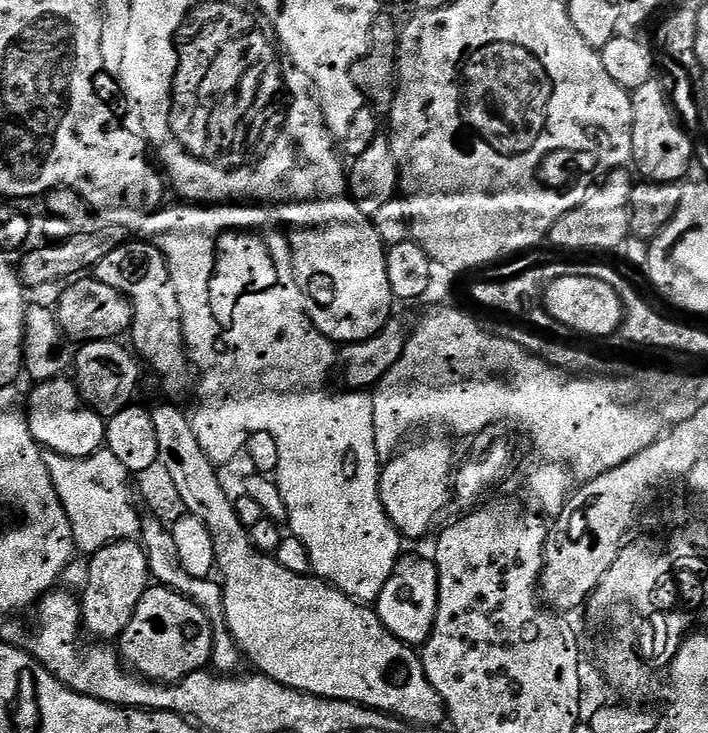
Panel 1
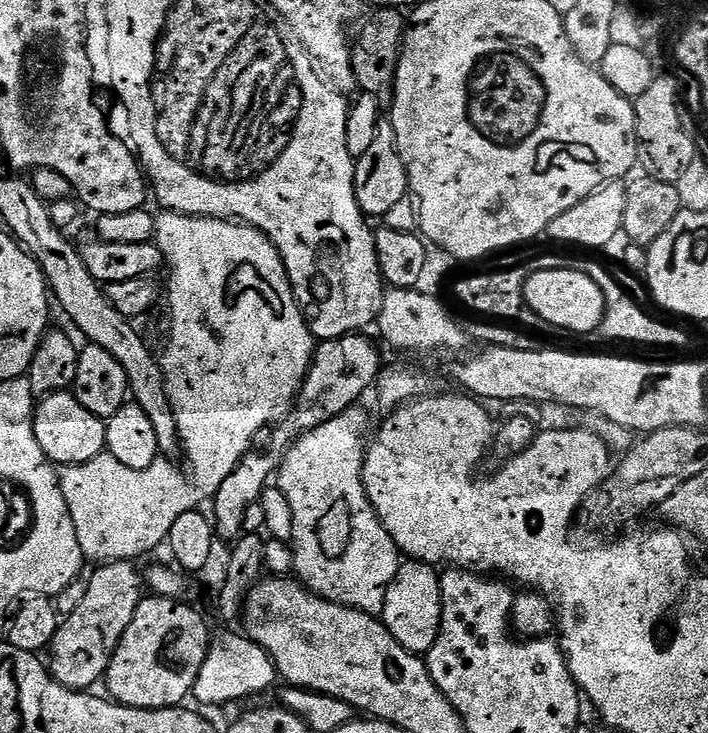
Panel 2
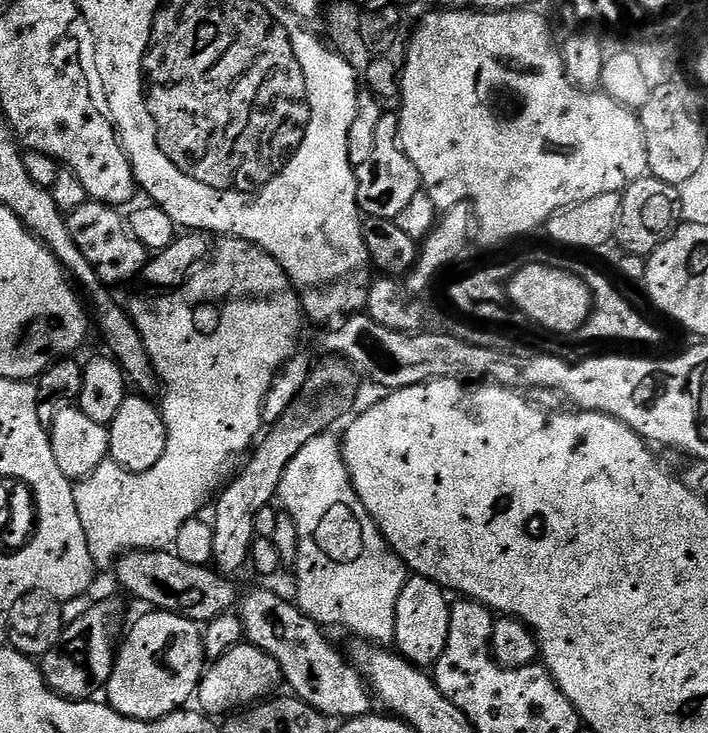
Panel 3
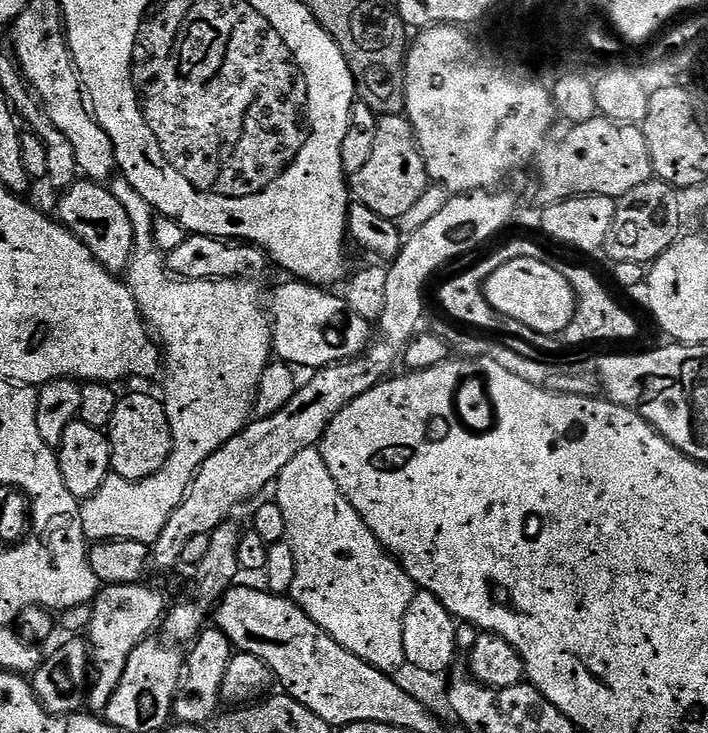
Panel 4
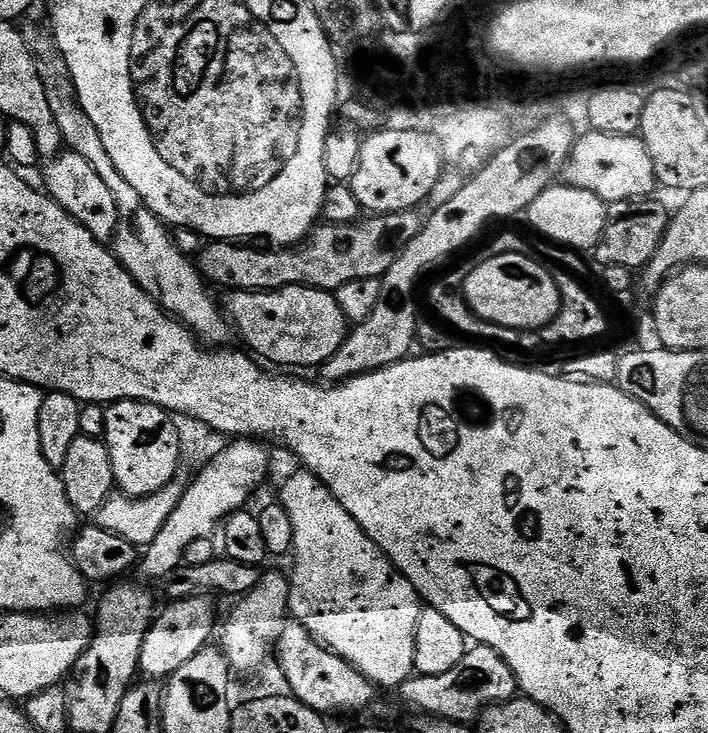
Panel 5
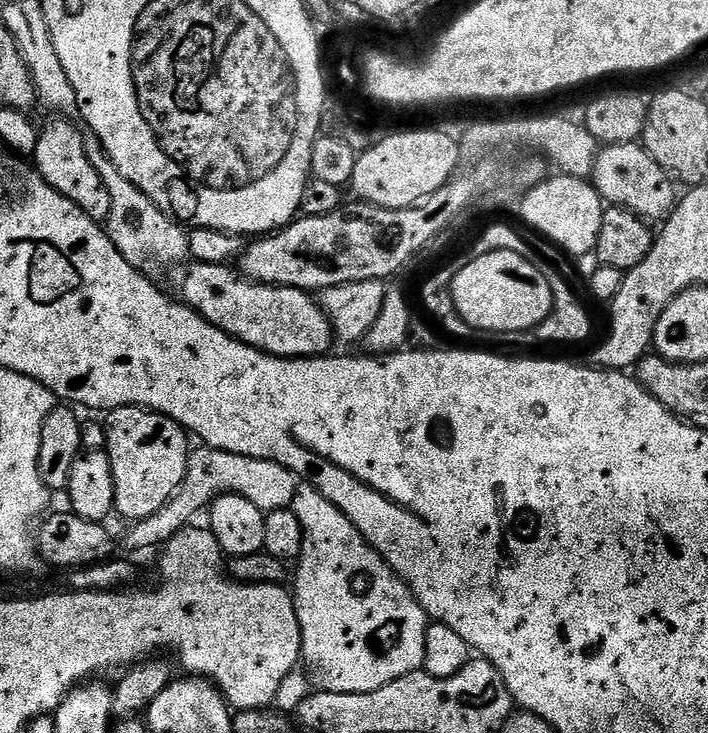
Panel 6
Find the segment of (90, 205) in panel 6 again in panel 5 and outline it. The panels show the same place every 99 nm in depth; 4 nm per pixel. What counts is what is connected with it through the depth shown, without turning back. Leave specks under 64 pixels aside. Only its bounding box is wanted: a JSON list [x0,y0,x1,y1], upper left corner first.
[43,150,122,242]

